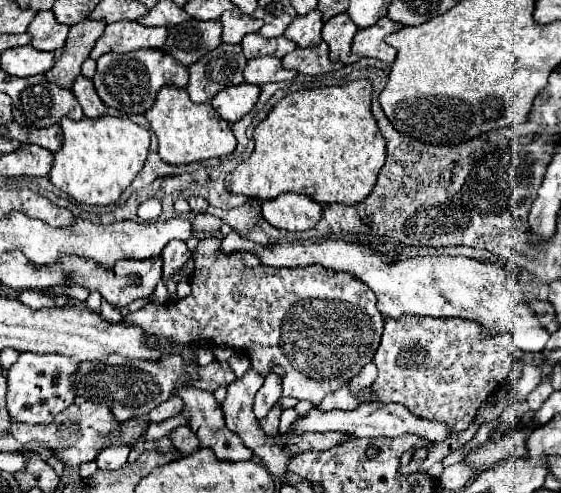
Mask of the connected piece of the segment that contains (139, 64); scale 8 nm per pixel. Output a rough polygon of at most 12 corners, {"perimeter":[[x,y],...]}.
{"perimeter":[[162,50],[104,54],[92,78],[106,106],[144,114],[188,70]]}

